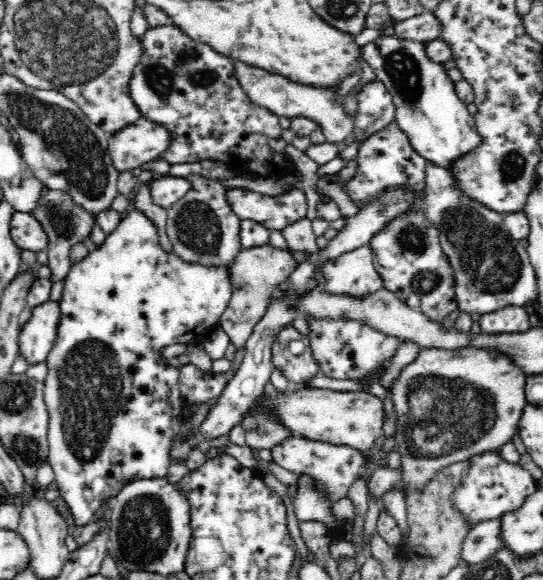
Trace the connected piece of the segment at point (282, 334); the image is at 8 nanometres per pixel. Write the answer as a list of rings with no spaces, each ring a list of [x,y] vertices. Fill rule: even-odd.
[[[293,324],[281,326],[270,343],[271,363],[295,387],[305,387],[302,381],[309,379],[320,368],[312,354],[309,336],[301,334]],[[291,341],[303,341],[305,351],[300,355],[293,355],[289,351]]]

